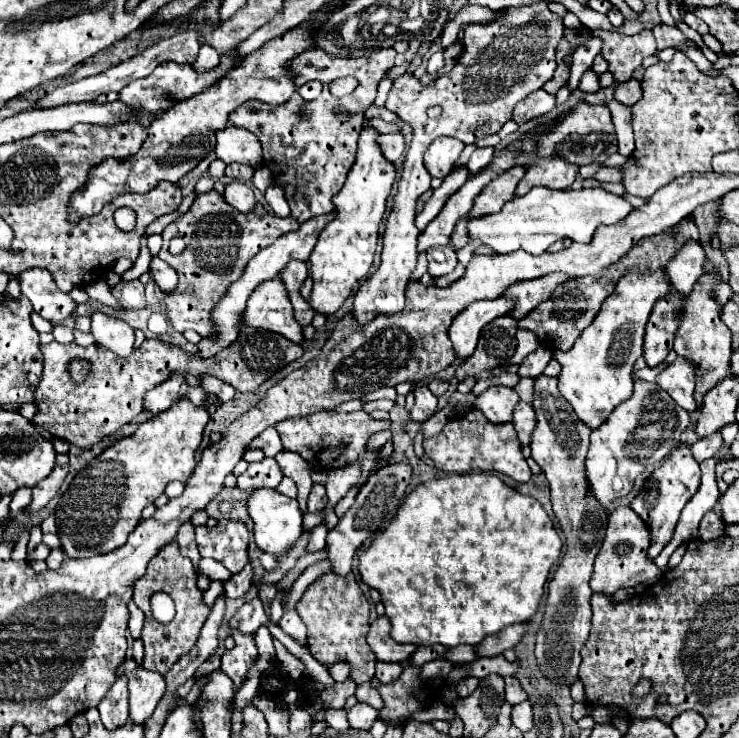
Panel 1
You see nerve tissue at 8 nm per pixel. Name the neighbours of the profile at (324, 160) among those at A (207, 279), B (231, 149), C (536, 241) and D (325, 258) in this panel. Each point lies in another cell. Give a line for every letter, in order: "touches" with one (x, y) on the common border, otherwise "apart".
A: touches (295, 218)
B: touches (252, 134)
C: apart
D: touches (349, 170)

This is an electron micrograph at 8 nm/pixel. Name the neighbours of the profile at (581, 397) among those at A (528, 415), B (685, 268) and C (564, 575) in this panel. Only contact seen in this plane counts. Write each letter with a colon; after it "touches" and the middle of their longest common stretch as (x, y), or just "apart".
A: apart
B: touches (668, 279)
C: touches (571, 406)

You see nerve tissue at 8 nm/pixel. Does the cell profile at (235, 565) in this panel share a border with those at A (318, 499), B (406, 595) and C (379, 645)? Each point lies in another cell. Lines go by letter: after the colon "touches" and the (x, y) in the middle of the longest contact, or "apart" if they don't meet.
A: apart
B: apart
C: apart

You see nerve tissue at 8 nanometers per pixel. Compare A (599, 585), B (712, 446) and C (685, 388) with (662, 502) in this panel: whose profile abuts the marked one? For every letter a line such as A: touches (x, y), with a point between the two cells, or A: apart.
A: touches (648, 532)
B: touches (692, 455)
C: apart

